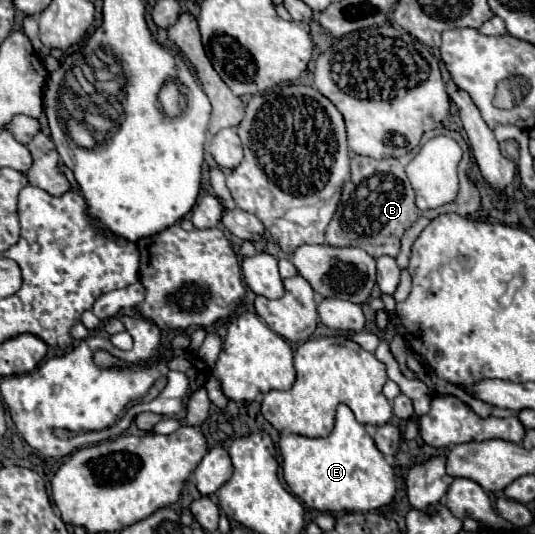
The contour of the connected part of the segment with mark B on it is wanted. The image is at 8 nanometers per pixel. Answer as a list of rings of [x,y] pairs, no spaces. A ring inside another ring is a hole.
[[[362,155],[352,157],[352,163],[350,163],[352,177],[344,185],[336,215],[326,229],[326,241],[330,245],[362,247],[372,257],[398,255],[402,233],[420,215],[424,215],[424,211],[420,211],[414,205],[414,189],[410,187],[408,175],[404,171],[408,161],[410,161],[410,155],[390,157],[390,159],[372,159]]]

